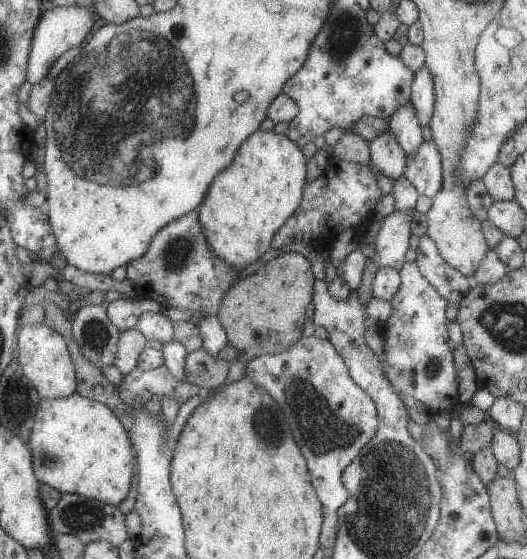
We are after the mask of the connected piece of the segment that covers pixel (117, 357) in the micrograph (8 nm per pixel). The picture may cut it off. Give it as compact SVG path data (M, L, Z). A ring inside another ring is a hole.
M134 327L120 332L112 364L122 373L138 367L137 358L146 345L146 339Z

